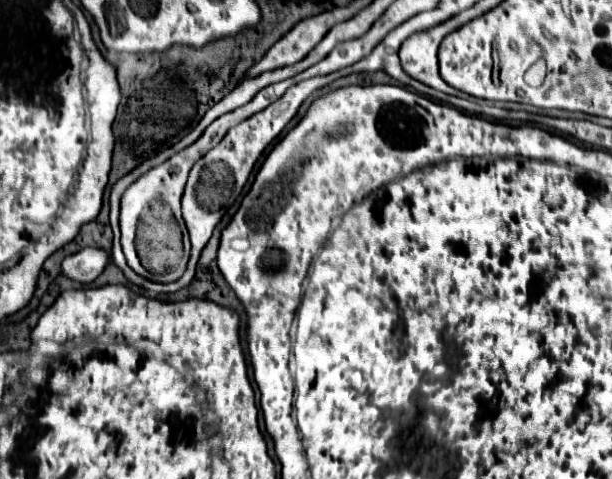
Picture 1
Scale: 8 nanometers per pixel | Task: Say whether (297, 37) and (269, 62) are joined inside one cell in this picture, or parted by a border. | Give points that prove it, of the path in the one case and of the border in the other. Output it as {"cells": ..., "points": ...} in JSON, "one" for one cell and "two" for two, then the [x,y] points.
{"cells":"one","points":[[280,46]]}

